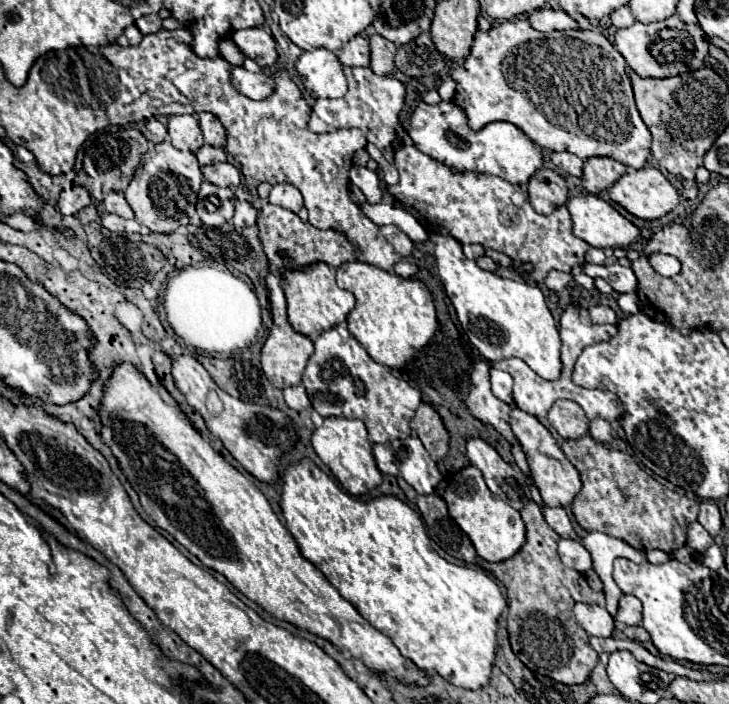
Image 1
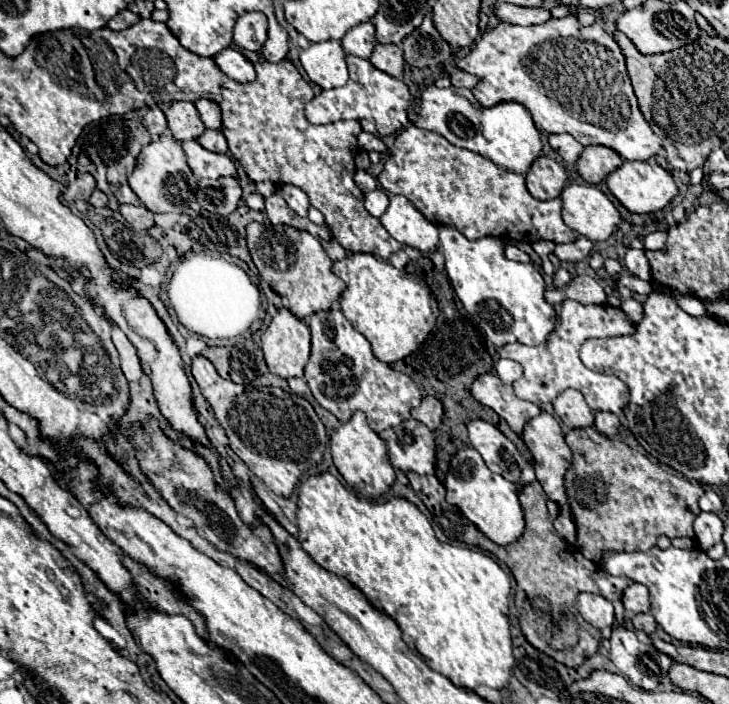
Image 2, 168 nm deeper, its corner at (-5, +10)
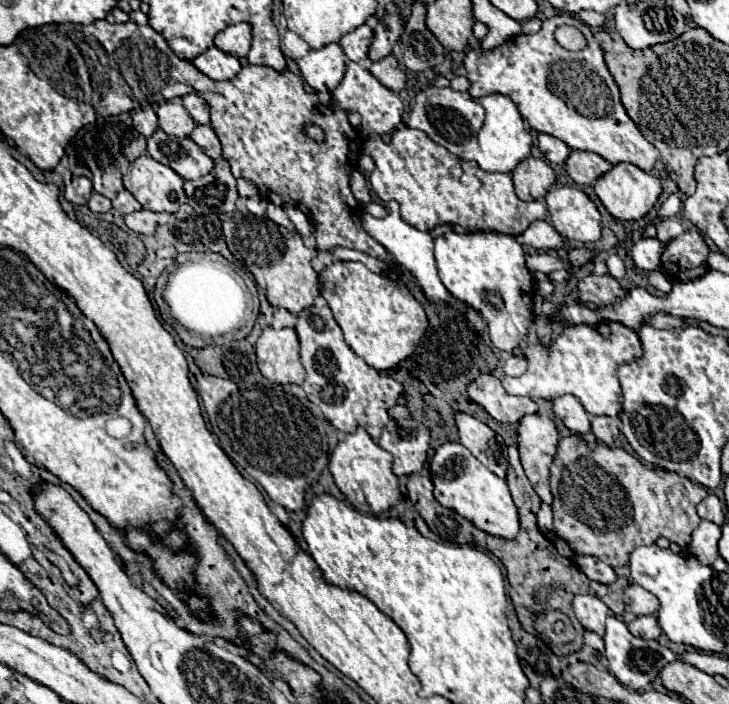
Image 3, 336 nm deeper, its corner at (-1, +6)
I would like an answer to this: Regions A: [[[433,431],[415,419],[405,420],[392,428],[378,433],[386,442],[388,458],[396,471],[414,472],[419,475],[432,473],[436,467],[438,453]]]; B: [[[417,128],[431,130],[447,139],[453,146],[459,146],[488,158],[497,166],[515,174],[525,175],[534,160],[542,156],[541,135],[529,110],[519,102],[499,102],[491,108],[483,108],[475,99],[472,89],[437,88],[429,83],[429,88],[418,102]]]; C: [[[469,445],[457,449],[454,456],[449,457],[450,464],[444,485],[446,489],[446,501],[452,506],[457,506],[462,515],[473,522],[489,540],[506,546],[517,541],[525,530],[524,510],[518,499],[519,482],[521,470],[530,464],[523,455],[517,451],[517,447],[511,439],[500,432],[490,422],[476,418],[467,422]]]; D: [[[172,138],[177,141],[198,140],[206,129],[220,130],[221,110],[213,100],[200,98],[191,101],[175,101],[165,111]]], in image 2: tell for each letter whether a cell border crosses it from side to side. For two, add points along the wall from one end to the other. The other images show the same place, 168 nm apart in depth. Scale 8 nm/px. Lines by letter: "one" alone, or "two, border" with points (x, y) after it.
A: one
B: one
C: two, border (469, 445), (492, 471), (518, 485)
D: two, border (194, 102), (194, 107), (205, 129)

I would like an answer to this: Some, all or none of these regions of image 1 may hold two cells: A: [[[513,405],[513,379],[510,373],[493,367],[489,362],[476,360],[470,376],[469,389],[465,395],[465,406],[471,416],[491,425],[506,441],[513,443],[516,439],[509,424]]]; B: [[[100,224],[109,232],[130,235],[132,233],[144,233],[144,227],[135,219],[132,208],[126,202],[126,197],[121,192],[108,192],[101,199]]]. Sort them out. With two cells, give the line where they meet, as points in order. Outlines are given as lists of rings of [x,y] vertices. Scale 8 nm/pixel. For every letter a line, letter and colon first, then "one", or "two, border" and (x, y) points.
A: two, border (492, 366), (489, 369), (491, 391), (511, 406)
B: two, border (102, 212), (116, 213), (123, 217), (134, 219)

